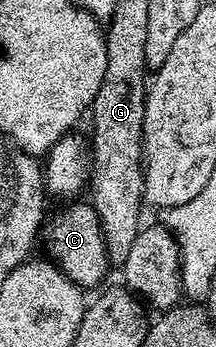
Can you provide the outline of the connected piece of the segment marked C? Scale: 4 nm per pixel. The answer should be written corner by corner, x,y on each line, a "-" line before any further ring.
69,202
62,212
53,216
53,221
48,224
43,232
43,244
48,259
60,268
68,280
74,280
77,287
82,290
93,288
105,276
105,271
111,268
110,261
105,254
105,235
101,232
99,222
93,205
88,202

